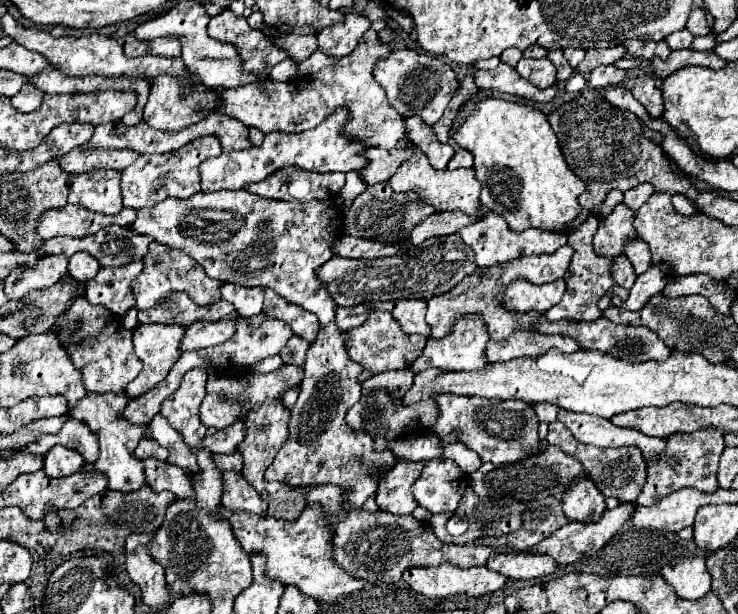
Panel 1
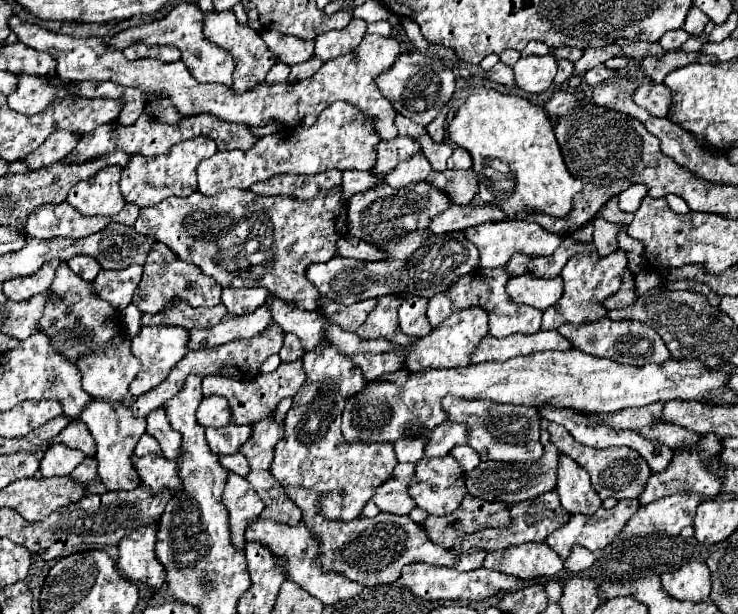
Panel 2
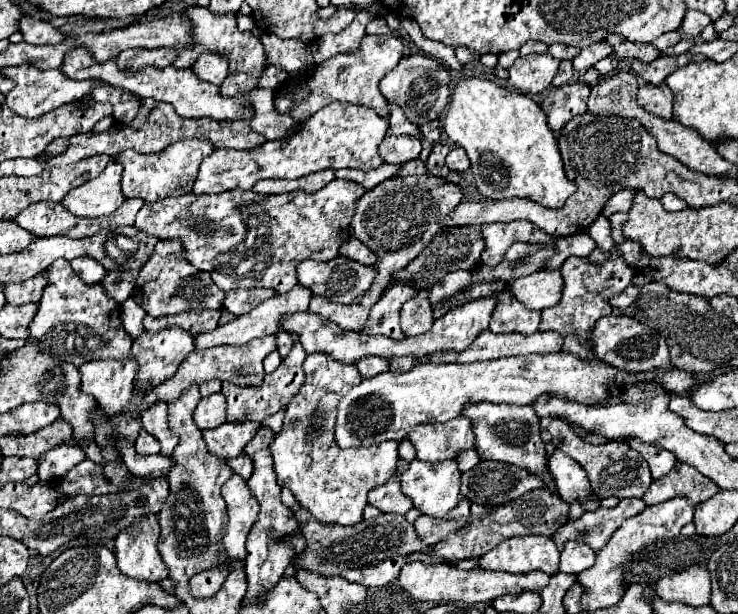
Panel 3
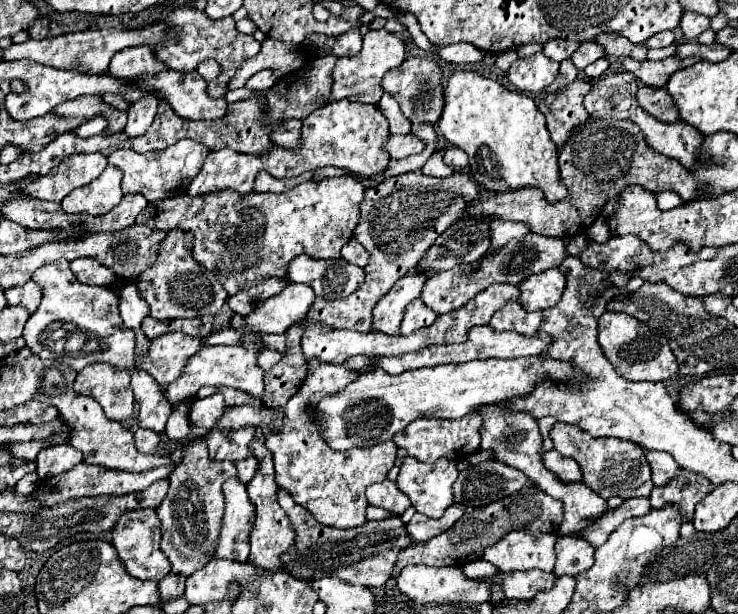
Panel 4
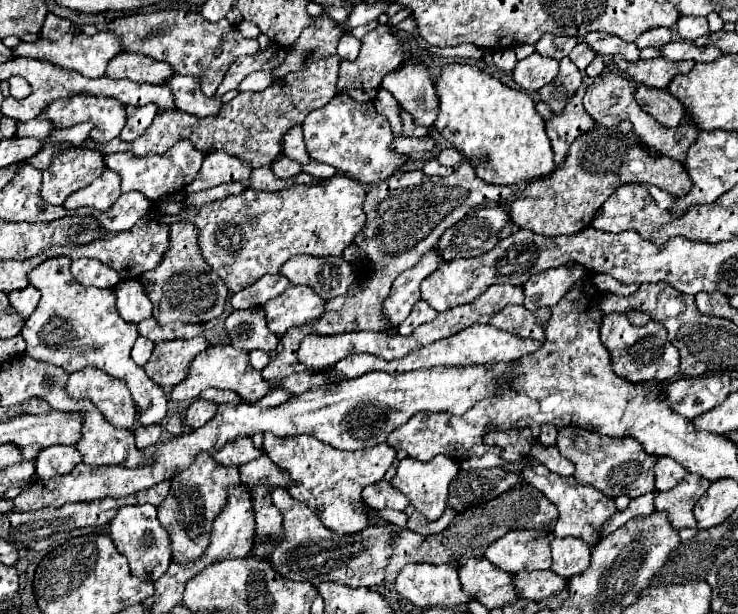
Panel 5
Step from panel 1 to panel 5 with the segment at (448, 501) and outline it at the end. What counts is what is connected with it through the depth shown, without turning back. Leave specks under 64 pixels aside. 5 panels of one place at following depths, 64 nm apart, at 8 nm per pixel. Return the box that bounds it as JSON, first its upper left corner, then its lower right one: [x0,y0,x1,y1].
[392,456,458,520]

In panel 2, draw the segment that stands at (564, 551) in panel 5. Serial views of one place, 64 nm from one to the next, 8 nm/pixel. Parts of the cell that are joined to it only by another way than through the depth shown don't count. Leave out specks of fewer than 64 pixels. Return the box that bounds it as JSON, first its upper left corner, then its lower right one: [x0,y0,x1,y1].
[564,548,594,574]

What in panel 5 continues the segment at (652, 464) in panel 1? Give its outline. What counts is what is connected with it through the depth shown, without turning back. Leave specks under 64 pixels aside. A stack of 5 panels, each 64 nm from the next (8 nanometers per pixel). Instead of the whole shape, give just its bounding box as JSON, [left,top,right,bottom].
[654,474,710,528]

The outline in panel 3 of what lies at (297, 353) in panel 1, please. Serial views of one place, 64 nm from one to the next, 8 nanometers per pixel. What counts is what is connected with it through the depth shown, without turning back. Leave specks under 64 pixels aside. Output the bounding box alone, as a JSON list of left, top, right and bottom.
[276,332,294,358]

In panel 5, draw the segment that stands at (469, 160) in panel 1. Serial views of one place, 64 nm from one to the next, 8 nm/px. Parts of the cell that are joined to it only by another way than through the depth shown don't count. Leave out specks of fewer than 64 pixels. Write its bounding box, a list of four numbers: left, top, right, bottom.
[438,148,464,166]

